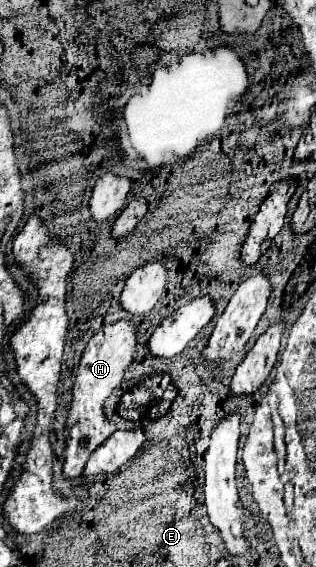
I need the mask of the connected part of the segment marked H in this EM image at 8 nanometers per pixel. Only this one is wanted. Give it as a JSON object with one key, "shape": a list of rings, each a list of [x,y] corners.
{"shape":[[[116,322],[112,326],[104,326],[92,340],[86,344],[84,354],[80,358],[80,366],[76,370],[76,380],[72,386],[72,406],[66,420],[66,450],[62,454],[62,474],[64,478],[78,478],[88,462],[90,454],[112,434],[116,426],[104,416],[104,400],[112,394],[112,390],[122,382],[124,368],[132,362],[136,350],[136,334],[138,330],[130,322]]]}

